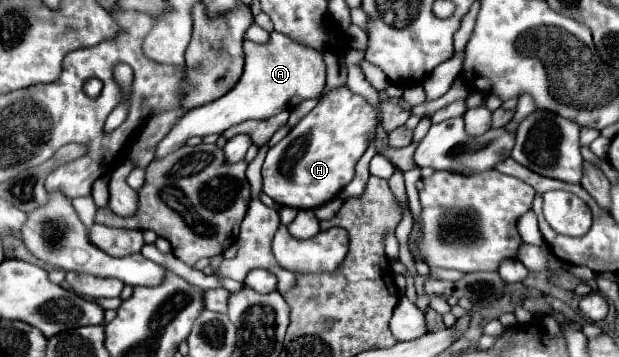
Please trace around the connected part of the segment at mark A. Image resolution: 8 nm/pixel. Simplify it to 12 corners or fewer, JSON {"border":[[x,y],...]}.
{"border":[[273,31],[245,41],[239,83],[191,109],[157,159],[193,135],[269,119],[325,89],[323,55]]}

